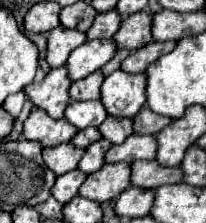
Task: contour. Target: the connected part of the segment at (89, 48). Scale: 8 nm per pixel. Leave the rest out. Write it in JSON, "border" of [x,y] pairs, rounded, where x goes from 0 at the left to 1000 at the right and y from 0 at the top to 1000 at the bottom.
{"border":[[[466,175],[466,184],[417,184],[388,211],[369,211],[340,256],[330,256],[330,318],[340,354],[379,363],[408,354],[417,336],[495,309],[563,238],[563,193],[553,175]]]}

